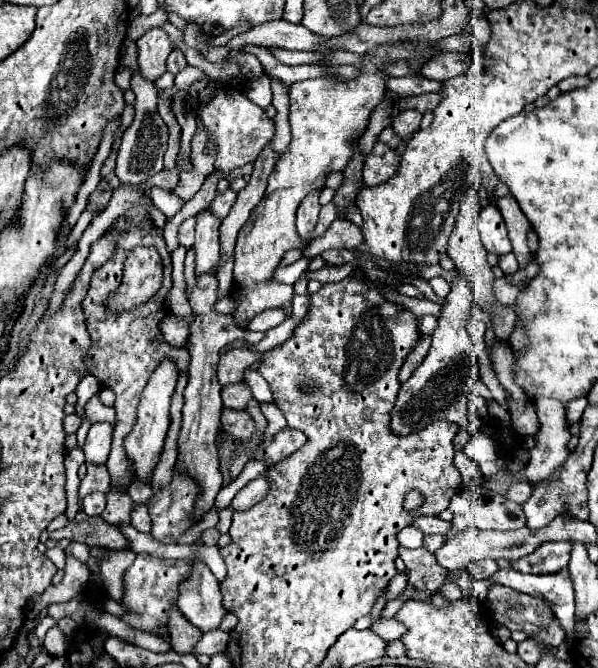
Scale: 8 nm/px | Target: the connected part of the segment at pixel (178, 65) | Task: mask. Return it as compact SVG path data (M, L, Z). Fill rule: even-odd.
M173 48L171 54L169 54L169 58L167 58L167 72L177 74L177 72L183 70L185 66L187 66L187 60L185 60L183 52L181 52L179 48Z

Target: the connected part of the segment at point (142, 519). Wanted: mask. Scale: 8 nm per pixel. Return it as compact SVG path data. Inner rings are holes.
M135 504L131 513L131 525L139 532L149 534L151 531L151 519L145 505Z

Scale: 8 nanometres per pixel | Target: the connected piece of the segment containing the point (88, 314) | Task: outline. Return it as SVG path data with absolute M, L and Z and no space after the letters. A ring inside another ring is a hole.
M119 218L113 226L119 226L119 228L127 228L127 232L121 232L117 236L117 252L113 254L113 258L101 268L95 272L95 282L91 284L85 300L83 300L83 312L85 312L85 318L87 318L87 330L93 338L93 348L89 350L89 354L93 356L93 368L91 368L91 374L97 376L97 380L105 386L105 388L111 388L117 396L115 400L115 410L117 410L117 424L115 424L115 432L113 432L113 444L111 444L111 452L109 452L109 460L107 460L107 470L111 474L111 484L115 484L117 488L125 490L127 484L131 482L131 472L129 472L129 458L123 450L123 438L125 434L133 428L135 424L135 418L137 418L137 404L139 404L139 398L141 398L141 392L151 376L151 372L155 370L155 366L165 358L169 356L171 360L177 362L179 370L185 370L187 364L189 364L189 352L185 348L173 348L169 346L157 324L161 322L161 318L165 316L165 296L167 292L171 290L171 256L167 254L167 248L165 248L165 240L163 240L163 234L161 234L161 228L159 230L139 230L139 228L133 228L131 224L127 224L123 218ZM139 244L145 244L145 246L153 246L157 248L161 260L163 260L163 286L159 288L157 296L153 296L149 302L137 306L137 308L131 308L131 310L109 310L107 308L107 300L109 296L119 288L121 285L121 276L123 276L123 264L125 264L125 256L129 254L129 250L133 250L135 246Z

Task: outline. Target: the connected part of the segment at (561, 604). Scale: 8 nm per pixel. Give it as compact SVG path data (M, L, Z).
M501 568L501 570L497 570L497 574L493 574L489 580L475 582L471 596L477 598L477 600L485 600L487 588L489 588L491 582L499 582L499 584L503 584L503 586L509 586L509 588L517 590L517 592L523 592L523 594L529 594L529 596L533 596L533 598L545 600L545 604L549 602L553 616L557 616L557 622L559 622L561 628L565 630L565 644L573 644L573 640L575 640L575 636L573 636L573 626L575 626L575 596L573 596L571 580L569 580L569 570L561 570L561 572L557 572L557 574L535 576L535 574L521 574L521 572L515 572L515 570L511 570L511 568L507 568L507 570Z

